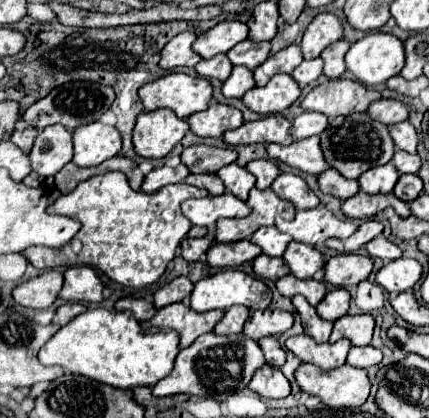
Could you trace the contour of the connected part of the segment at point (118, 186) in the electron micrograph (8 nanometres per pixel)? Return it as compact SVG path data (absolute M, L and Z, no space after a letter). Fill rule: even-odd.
M106 172L80 182L70 194L58 198L48 208L52 214L64 214L82 222L80 232L74 236L74 244L66 244L58 250L32 246L24 250L24 256L38 270L86 264L102 270L118 284L144 288L164 274L168 262L176 256L176 248L192 226L180 212L180 204L188 198L204 196L208 196L208 190L188 186L184 182L166 186L154 194L142 194L128 186L122 172Z

